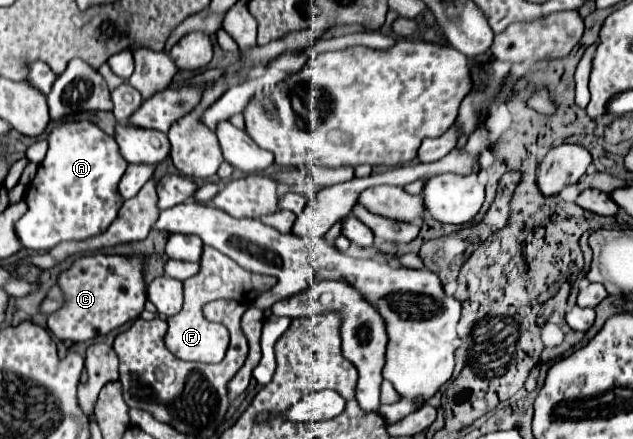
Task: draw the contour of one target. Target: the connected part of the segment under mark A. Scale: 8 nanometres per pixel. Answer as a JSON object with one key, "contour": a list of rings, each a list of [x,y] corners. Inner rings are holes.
{"contour":[[[62,121],[50,131],[48,141],[48,153],[24,195],[28,211],[16,223],[22,245],[34,251],[48,251],[62,241],[82,241],[100,235],[116,219],[124,203],[118,183],[128,161],[118,153],[116,141],[98,125]]]}

